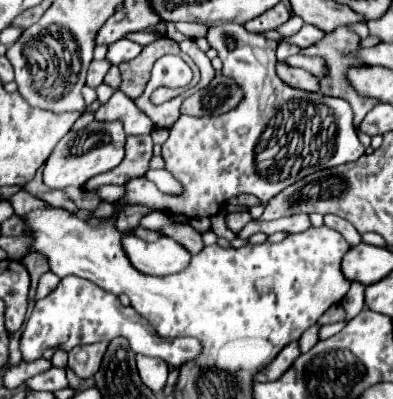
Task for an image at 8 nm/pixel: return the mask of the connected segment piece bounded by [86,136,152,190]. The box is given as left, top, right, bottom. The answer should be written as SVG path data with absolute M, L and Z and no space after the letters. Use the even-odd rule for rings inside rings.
M128 136L124 160L116 168L112 168L112 172L104 172L104 176L94 176L92 180L88 180L86 188L94 190L102 184L124 184L130 178L144 176L148 170L150 158L152 158L152 138Z

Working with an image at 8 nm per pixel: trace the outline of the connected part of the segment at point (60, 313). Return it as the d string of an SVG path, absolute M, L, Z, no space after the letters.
M73 275L60 280L52 294L34 304L34 310L20 338L20 352L26 362L34 362L38 358L46 358L54 350L72 350L74 346L94 344L102 340L110 342L118 336L128 338L130 348L136 354L162 358L166 364L174 368L182 366L184 362L200 354L200 342L196 338L164 340L156 336L148 320L144 320L132 306L122 306L114 294L108 294L96 284Z

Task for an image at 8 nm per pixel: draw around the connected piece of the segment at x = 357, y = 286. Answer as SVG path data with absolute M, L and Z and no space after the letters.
M352 282L348 294L346 294L344 302L342 302L342 306L344 306L346 312L348 312L346 320L354 318L354 316L364 308L364 288L366 288L366 286L362 286L360 282Z

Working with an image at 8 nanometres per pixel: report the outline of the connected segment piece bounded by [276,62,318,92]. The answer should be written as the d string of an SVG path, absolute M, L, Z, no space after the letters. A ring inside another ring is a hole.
M278 62L276 72L286 84L290 84L294 88L300 88L306 92L318 92L318 78L312 76L310 72L304 72L300 68L292 68L286 62Z

